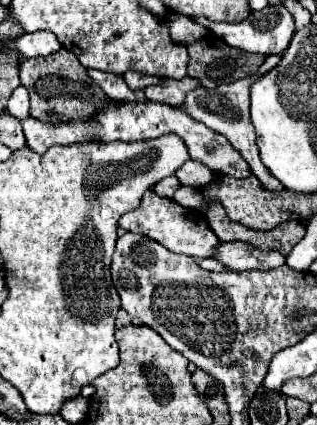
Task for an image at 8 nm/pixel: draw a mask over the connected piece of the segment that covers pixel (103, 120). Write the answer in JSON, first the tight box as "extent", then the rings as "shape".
{"extent":[23,102,251,178],"shape":[[[109,102],[107,108],[100,110],[93,118],[83,120],[83,122],[69,122],[69,124],[59,124],[59,126],[47,126],[45,122],[39,122],[35,118],[25,118],[23,124],[23,132],[27,138],[27,146],[37,152],[43,154],[47,148],[55,146],[55,144],[73,144],[75,142],[87,142],[93,138],[99,138],[103,142],[123,141],[137,142],[137,140],[149,140],[149,138],[159,138],[163,134],[177,134],[185,146],[189,148],[189,154],[193,160],[199,160],[203,164],[207,164],[213,172],[217,174],[227,174],[227,176],[235,176],[235,178],[247,178],[251,174],[249,164],[243,160],[243,156],[229,144],[227,138],[223,138],[223,134],[213,132],[211,128],[203,126],[201,122],[195,122],[183,108],[171,108],[167,104],[159,104],[159,102]]]}

